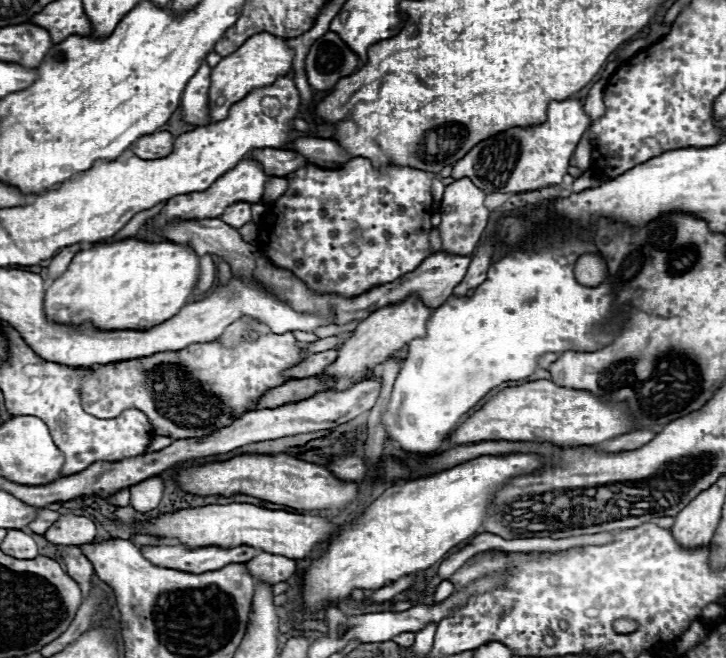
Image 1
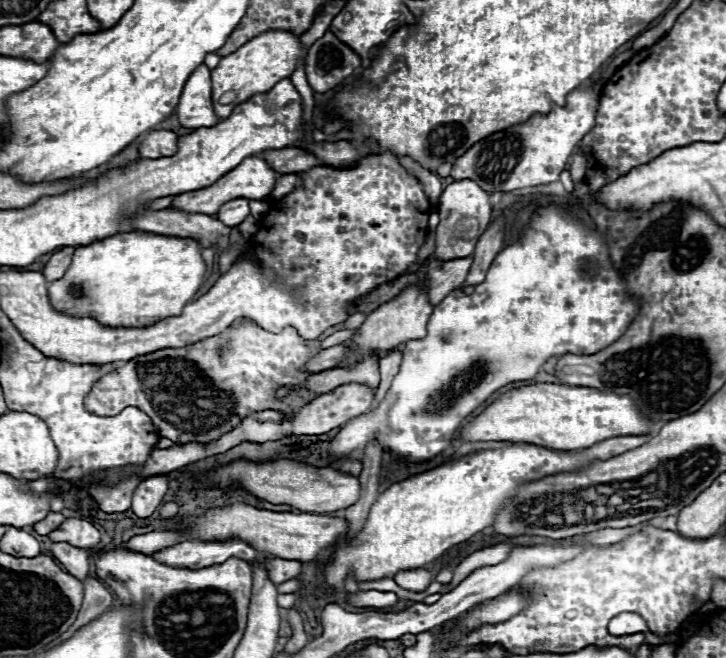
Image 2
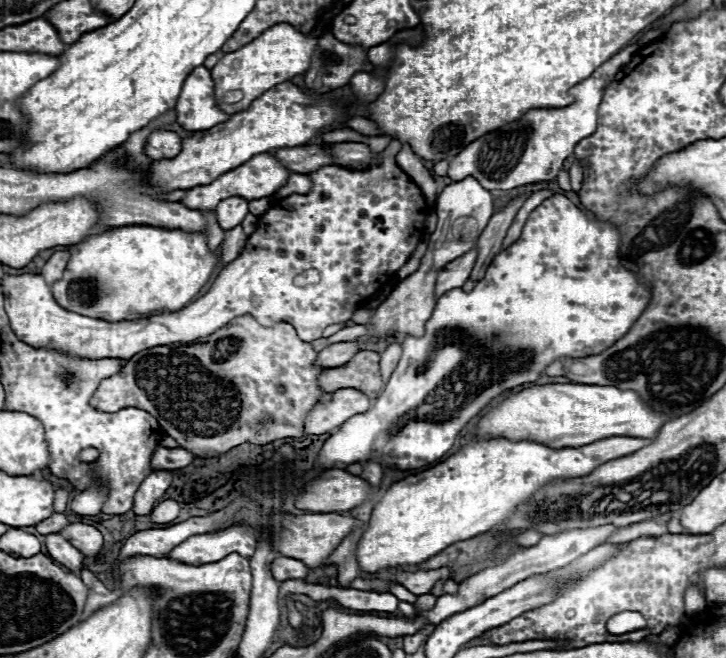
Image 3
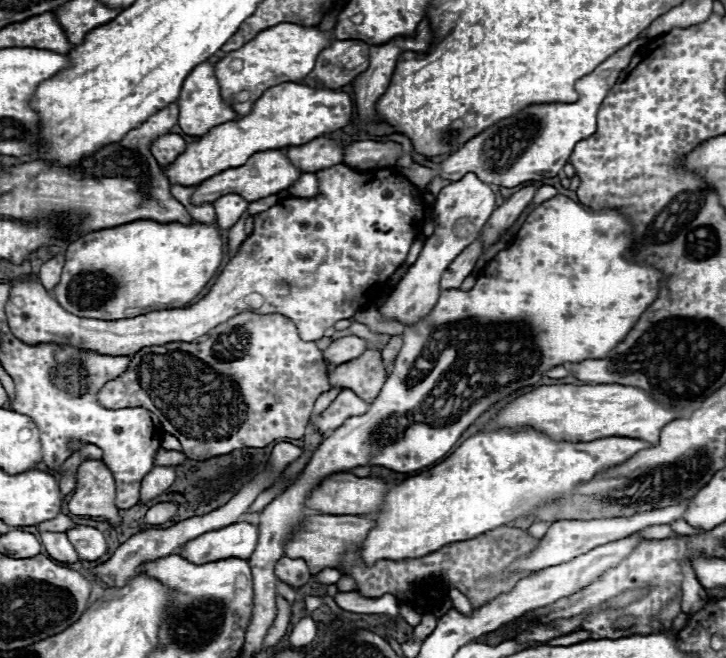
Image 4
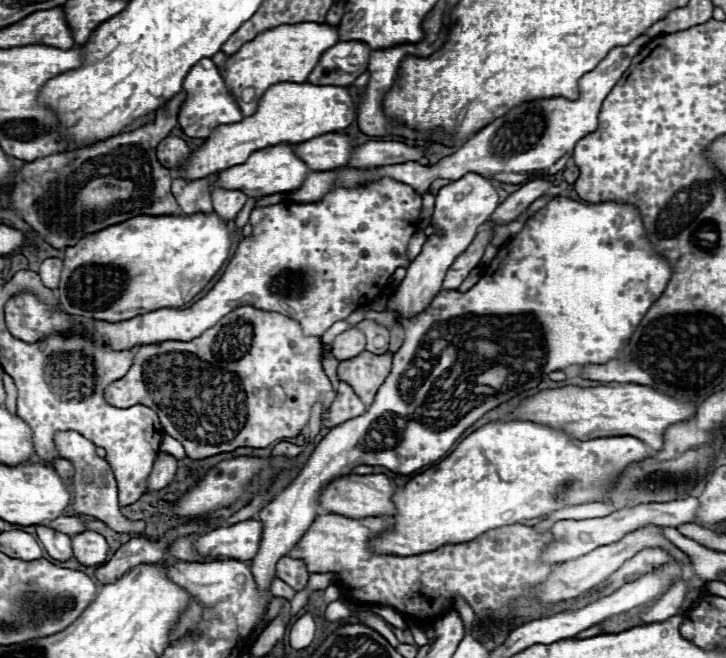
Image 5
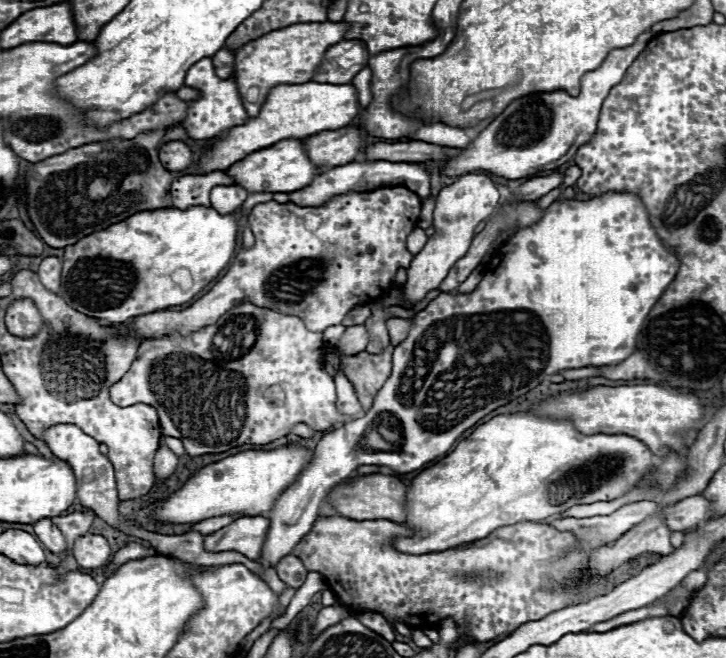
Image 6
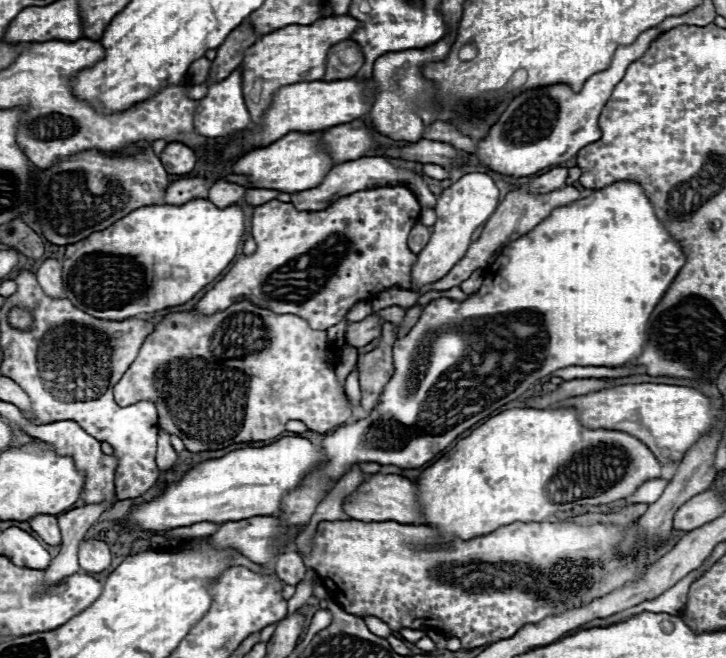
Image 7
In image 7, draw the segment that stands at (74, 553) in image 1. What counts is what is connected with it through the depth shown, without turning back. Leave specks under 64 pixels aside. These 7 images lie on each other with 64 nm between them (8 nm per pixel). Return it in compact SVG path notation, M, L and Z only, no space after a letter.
M38 514L38 516L32 516L28 522L30 522L32 530L34 530L46 544L50 544L50 546L60 544L60 528L58 528L58 518L56 518L56 516Z

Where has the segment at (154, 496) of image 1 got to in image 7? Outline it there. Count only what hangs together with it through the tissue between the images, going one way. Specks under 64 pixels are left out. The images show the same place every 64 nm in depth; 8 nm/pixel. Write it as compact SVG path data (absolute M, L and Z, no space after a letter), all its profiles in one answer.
M160 430L158 434L158 452L156 452L156 464L160 470L168 470L176 462L176 450L170 444L170 434Z

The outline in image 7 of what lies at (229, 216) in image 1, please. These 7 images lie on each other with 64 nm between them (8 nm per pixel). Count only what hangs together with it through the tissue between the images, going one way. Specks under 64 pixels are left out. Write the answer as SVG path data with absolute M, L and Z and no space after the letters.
M218 180L212 184L210 188L210 194L208 194L208 200L214 202L218 208L226 208L234 202L240 202L242 196L244 196L244 190L242 186L238 184L232 184L232 182L226 182L226 180Z

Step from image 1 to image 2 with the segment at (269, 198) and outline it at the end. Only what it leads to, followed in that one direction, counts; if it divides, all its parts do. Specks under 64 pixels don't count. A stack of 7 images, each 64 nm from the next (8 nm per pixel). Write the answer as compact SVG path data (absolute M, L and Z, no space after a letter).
M284 174L280 180L278 180L278 184L276 184L276 188L274 188L274 192L270 194L270 198L274 198L274 200L280 200L280 198L284 198L286 194L290 194L296 186L300 186L302 184L302 178L298 176L298 174Z

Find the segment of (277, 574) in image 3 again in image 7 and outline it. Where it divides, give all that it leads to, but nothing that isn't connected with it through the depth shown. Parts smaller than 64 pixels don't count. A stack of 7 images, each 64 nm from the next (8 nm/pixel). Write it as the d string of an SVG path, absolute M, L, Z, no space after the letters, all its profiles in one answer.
M288 550L288 552L280 554L274 568L276 568L278 578L286 584L292 584L292 586L300 584L304 580L304 574L306 574L306 566L302 562L302 556L294 550Z

